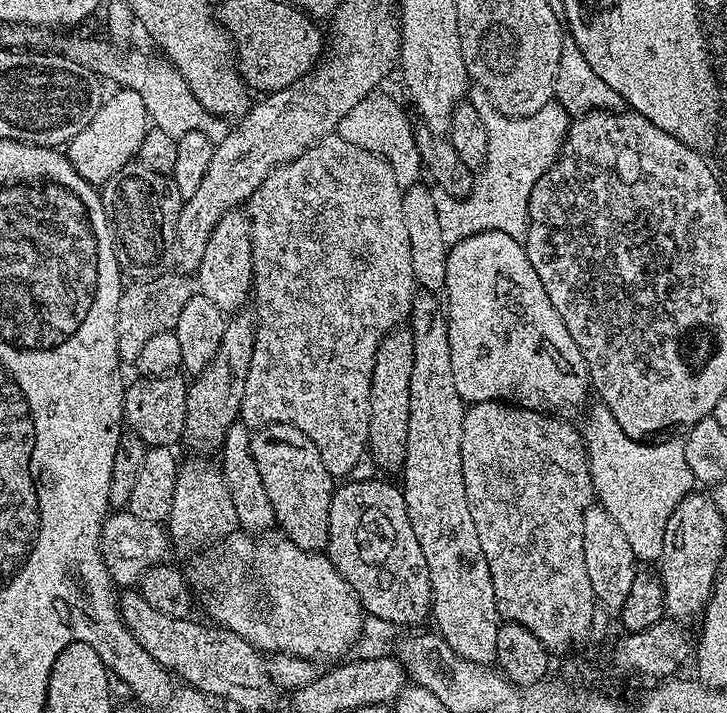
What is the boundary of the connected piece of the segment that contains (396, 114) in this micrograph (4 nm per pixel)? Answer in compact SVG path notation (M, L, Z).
M383 91L370 93L358 104L360 107L360 120L356 120L356 132L344 132L344 121L341 120L336 134L354 146L361 146L364 150L384 157L395 172L395 180L402 190L407 190L413 184L419 183L422 176L423 164L414 141L414 126L411 125L403 110L390 96L382 94Z

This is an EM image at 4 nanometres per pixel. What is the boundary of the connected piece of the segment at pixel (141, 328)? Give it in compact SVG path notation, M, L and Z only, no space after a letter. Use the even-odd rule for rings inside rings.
M157 274L151 278L141 279L123 289L120 294L120 305L116 315L116 341L121 361L136 362L142 351L142 346L154 336L170 332L178 322L178 316L186 302L194 293L194 284L187 275L164 276Z

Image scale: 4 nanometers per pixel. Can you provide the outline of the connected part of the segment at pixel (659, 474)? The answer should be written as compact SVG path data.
M599 402L593 404L584 424L582 423L592 491L598 497L599 507L604 508L618 524L619 529L626 534L626 539L630 542L637 561L659 561L662 554L662 538L666 534L666 522L670 522L670 514L674 514L678 502L682 502L682 498L694 488L690 466L686 466L683 439L669 438L659 442L632 440L622 430L622 426L618 426L618 418L614 418L614 414L610 414L607 406Z

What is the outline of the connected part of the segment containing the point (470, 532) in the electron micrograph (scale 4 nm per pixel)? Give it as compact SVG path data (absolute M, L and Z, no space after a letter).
M416 294L412 298L412 310L410 313L410 331L414 338L414 370L410 374L410 430L406 434L406 458L402 469L404 484L402 491L406 510L410 518L410 526L414 526L414 538L418 538L418 546L422 546L422 555L426 558L426 566L430 574L432 583L432 611L431 619L436 619L434 625L435 631L462 658L466 658L475 664L484 664L492 666L496 664L496 655L498 654L498 630L502 623L500 611L496 608L496 599L494 598L494 582L490 578L490 566L486 566L486 558L482 554L482 542L478 542L478 529L474 526L474 518L470 514L468 505L468 495L466 486L462 478L462 426L464 425L464 414L466 411L466 402L458 394L457 388L454 387L454 370L450 366L450 342L448 341L448 322L443 311L436 309L433 297L428 294Z

